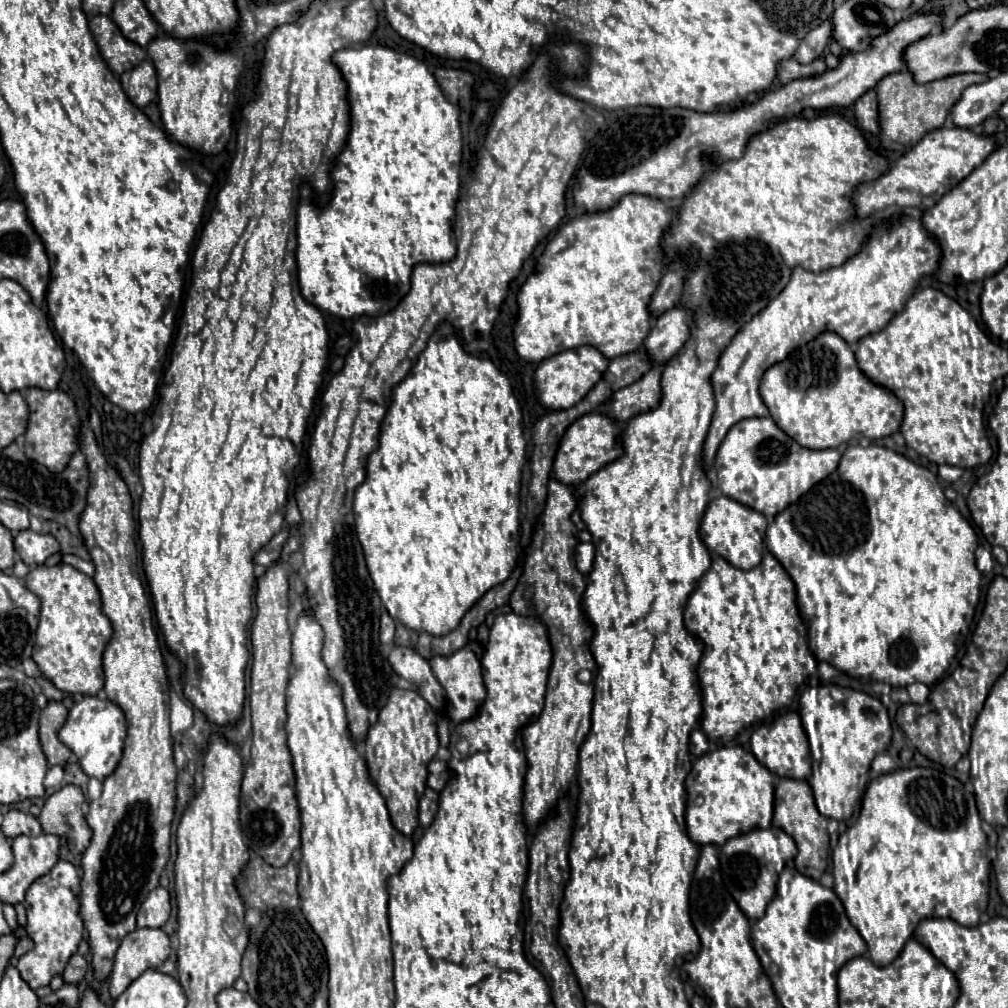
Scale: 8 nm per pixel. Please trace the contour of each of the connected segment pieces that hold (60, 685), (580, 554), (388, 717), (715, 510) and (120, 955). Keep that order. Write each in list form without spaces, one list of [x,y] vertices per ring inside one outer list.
[[[64,562],[56,566],[42,564],[28,572],[26,588],[42,602],[32,660],[58,690],[96,696],[104,686],[102,652],[112,638],[112,624],[102,614],[100,592],[94,580]]]
[[[580,542],[574,550],[574,556],[576,556],[576,566],[582,574],[588,574],[590,568],[592,568],[592,562],[594,562],[594,546],[592,544],[584,544]]]
[[[392,690],[386,706],[378,714],[378,722],[368,730],[364,756],[376,788],[386,798],[392,824],[406,836],[418,828],[418,800],[426,790],[428,762],[438,752],[438,746],[432,706],[416,690]]]
[[[720,496],[708,504],[700,524],[700,538],[708,546],[708,550],[726,558],[732,566],[738,566],[740,570],[750,570],[758,566],[764,550],[764,534],[766,518],[756,510],[750,510],[748,506],[742,506],[740,502],[734,502],[726,496]]]
[[[136,928],[130,932],[116,956],[110,974],[110,998],[116,1000],[134,978],[148,968],[158,968],[170,954],[170,938],[160,928]]]

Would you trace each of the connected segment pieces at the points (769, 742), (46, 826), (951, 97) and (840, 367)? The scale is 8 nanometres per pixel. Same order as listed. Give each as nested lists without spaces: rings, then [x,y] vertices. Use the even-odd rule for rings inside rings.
[[[786,712],[782,716],[778,716],[772,724],[764,724],[760,726],[752,738],[750,738],[750,746],[754,756],[758,758],[760,764],[764,764],[770,772],[778,774],[778,776],[788,776],[788,778],[798,778],[798,780],[806,780],[810,776],[810,746],[808,746],[808,738],[806,732],[802,728],[800,716],[796,712]]]
[[[70,784],[54,792],[38,816],[42,830],[60,838],[60,860],[68,860],[74,866],[80,866],[82,854],[92,838],[82,814],[82,804],[82,790]]]
[[[906,70],[882,78],[876,86],[880,110],[880,148],[892,152],[910,150],[924,134],[944,126],[950,108],[960,100],[964,88],[972,84],[982,84],[986,80],[988,78],[984,74],[956,74],[936,82],[916,84]]]
[[[822,332],[806,346],[792,350],[786,360],[770,366],[762,376],[760,396],[768,406],[772,420],[800,446],[806,446],[812,450],[838,448],[842,442],[852,442],[862,436],[868,440],[886,438],[898,432],[902,424],[902,414],[904,414],[902,402],[890,390],[870,382],[870,378],[862,374],[852,348],[834,332]]]

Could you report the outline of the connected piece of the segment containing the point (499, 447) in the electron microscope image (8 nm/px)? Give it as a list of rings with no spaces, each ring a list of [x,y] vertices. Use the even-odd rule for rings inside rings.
[[[448,322],[438,326],[438,334],[430,338],[426,350],[418,356],[416,364],[408,372],[408,376],[394,386],[390,408],[380,428],[380,446],[368,458],[370,468],[366,466],[366,482],[356,490],[354,496],[354,516],[356,516],[356,532],[364,550],[366,566],[382,604],[390,612],[394,620],[400,620],[404,626],[416,632],[428,632],[434,636],[444,636],[452,632],[462,616],[496,584],[502,584],[514,570],[518,560],[520,546],[520,480],[522,468],[526,464],[526,440],[522,432],[522,410],[512,392],[510,380],[502,374],[490,360],[476,358],[468,354],[460,340],[454,334],[454,328]]]

